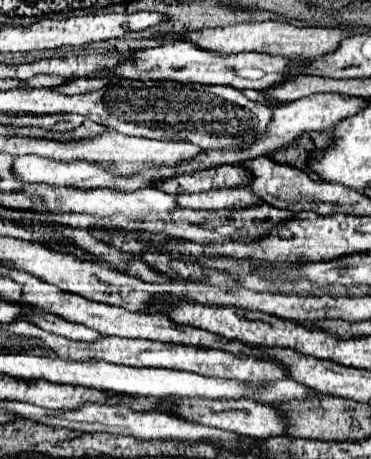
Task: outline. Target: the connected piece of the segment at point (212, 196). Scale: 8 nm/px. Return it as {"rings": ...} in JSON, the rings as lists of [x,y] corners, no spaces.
{"rings":[[[221,188],[199,194],[177,194],[177,206],[191,210],[221,210],[221,208],[245,208],[245,204],[261,202],[253,198],[247,188]]]}

